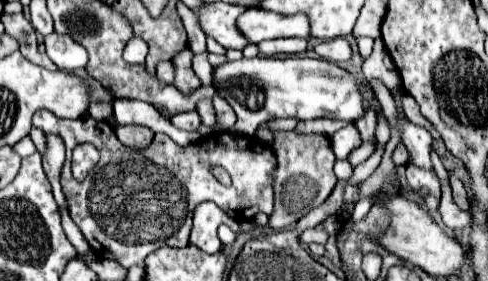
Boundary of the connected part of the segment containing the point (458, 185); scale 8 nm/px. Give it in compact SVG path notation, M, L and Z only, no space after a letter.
M451 175L451 189L453 189L453 199L461 209L469 209L469 197L467 197L467 189L463 187L463 183Z

